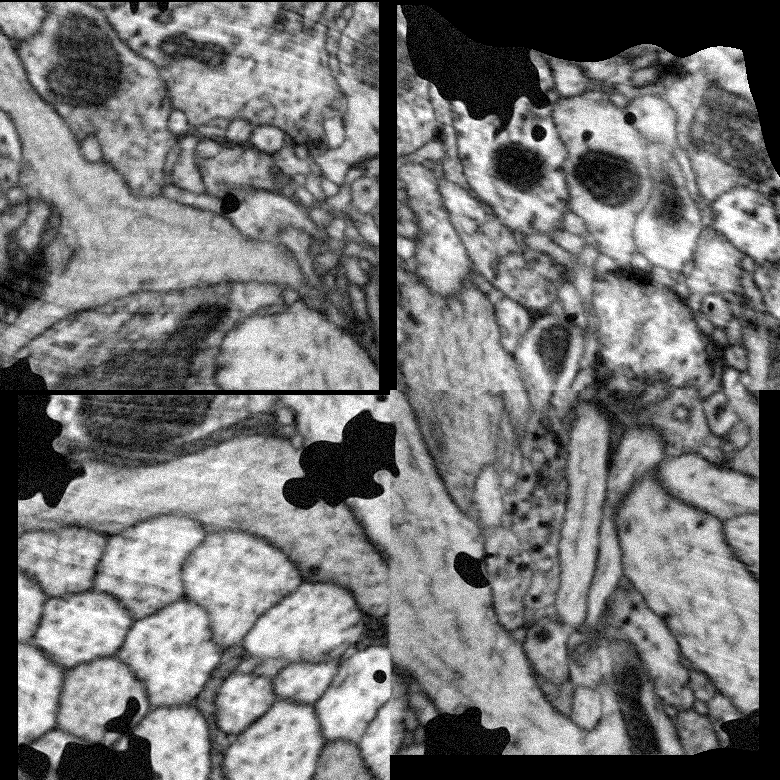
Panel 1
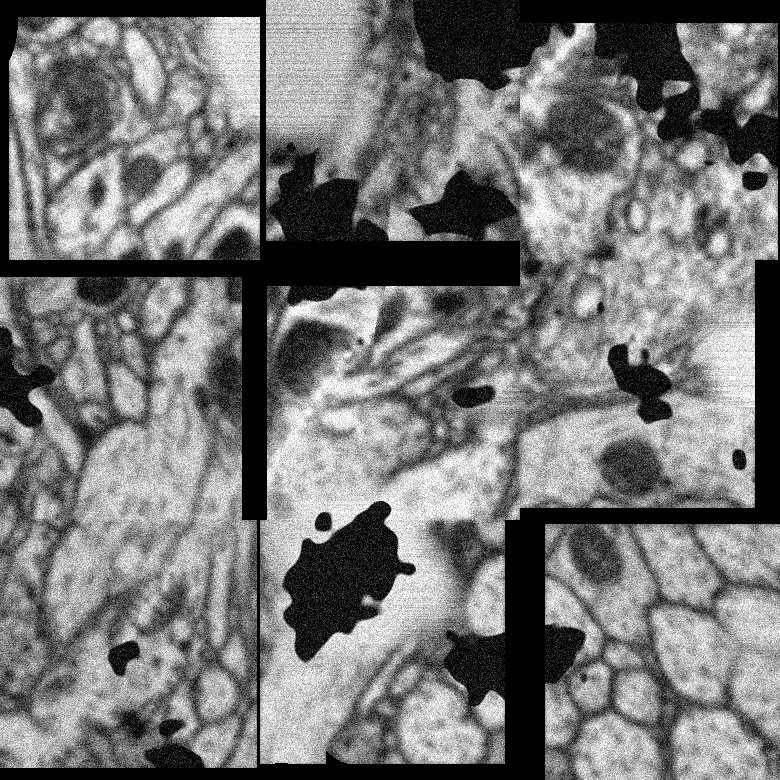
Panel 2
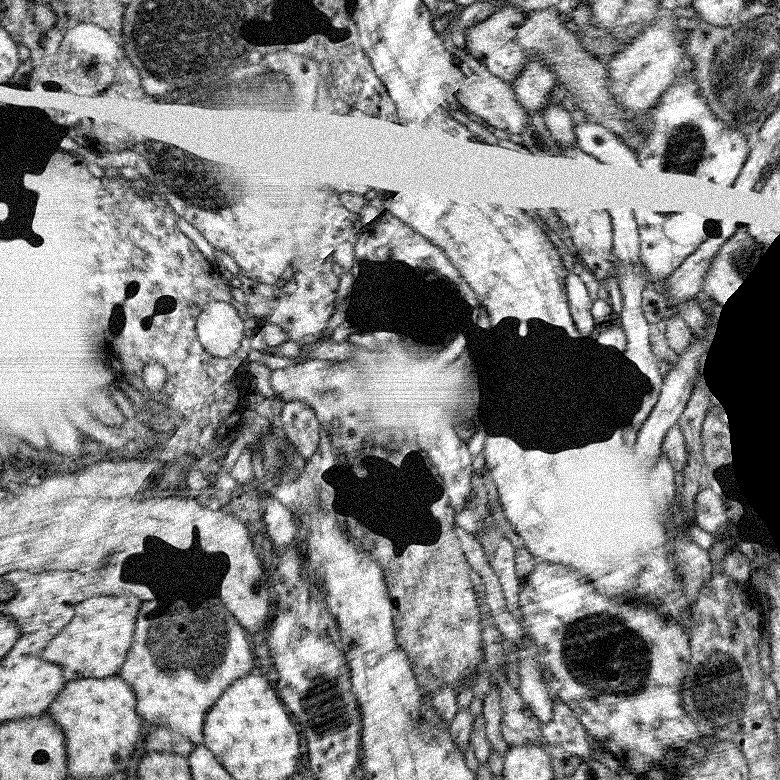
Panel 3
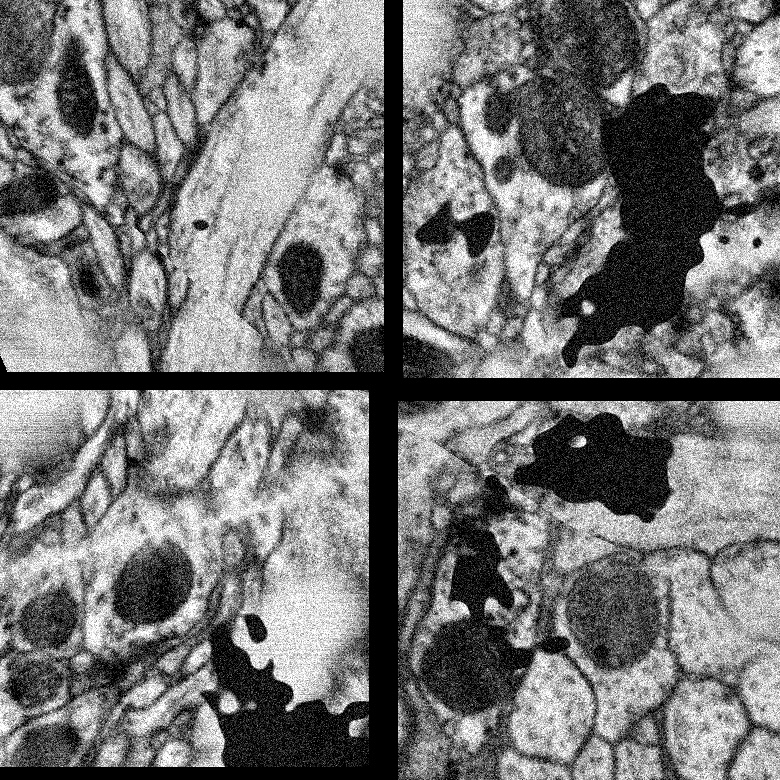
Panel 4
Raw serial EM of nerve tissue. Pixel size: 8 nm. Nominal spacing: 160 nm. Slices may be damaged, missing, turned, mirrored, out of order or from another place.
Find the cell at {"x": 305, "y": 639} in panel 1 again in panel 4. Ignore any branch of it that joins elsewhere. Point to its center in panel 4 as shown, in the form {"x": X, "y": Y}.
{"x": 554, "y": 715}

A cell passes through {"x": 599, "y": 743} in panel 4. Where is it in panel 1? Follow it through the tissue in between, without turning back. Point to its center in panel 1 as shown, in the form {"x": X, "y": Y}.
{"x": 308, "y": 682}

